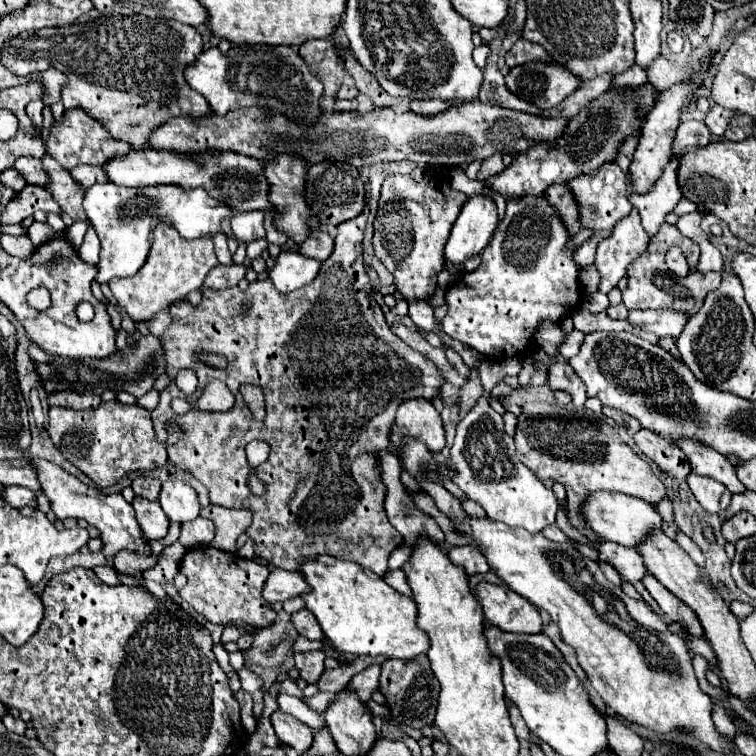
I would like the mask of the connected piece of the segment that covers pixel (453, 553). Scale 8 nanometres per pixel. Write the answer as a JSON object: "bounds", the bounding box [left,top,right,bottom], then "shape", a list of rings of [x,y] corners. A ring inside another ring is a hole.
{"bounds":[448,546,490,576],"shape":[[[454,546],[454,548],[448,552],[448,558],[450,558],[456,566],[462,566],[468,576],[472,576],[472,574],[486,574],[486,572],[490,570],[488,564],[486,564],[486,558],[482,556],[482,552],[478,552],[478,548]]]}

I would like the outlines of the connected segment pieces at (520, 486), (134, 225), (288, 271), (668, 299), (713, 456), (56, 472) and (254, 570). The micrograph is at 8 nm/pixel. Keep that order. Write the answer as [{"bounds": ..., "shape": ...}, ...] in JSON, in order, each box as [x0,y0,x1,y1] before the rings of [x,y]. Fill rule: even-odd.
[{"bounds":[450,358,558,532],"shape":[[[520,358],[503,359],[502,364],[482,360],[478,366],[478,374],[482,378],[484,394],[476,400],[474,408],[460,420],[456,428],[454,446],[450,450],[450,468],[454,470],[452,482],[460,486],[466,498],[478,502],[486,514],[494,520],[508,524],[510,528],[526,528],[528,532],[540,532],[548,524],[554,524],[558,498],[552,488],[546,488],[544,482],[526,468],[514,450],[514,440],[504,432],[502,416],[488,406],[488,394],[492,386],[502,382],[506,376],[517,376],[523,367]]]},{"bounds":[84,182,234,282],"shape":[[[110,182],[94,184],[84,192],[84,210],[102,242],[96,280],[110,282],[116,276],[134,276],[146,262],[152,246],[152,232],[162,222],[176,228],[182,238],[196,240],[210,236],[220,264],[232,264],[228,238],[222,232],[222,220],[232,220],[234,210],[206,194],[204,188],[186,190],[174,184],[158,184],[150,188],[118,188]]]},{"bounds":[268,252,318,294],"shape":[[[280,252],[274,268],[268,270],[268,278],[282,294],[306,286],[318,274],[318,260],[310,260],[300,252]]]},{"bounds":[622,224,722,316],"shape":[[[662,224],[658,234],[652,236],[646,254],[642,254],[638,260],[634,260],[628,266],[628,288],[622,292],[624,306],[628,310],[676,310],[676,312],[686,312],[688,316],[694,316],[702,308],[706,294],[710,290],[718,288],[718,284],[722,280],[720,272],[702,274],[696,268],[698,266],[698,258],[700,258],[700,246],[696,242],[692,242],[686,236],[682,236],[676,226]],[[672,246],[678,246],[684,252],[684,258],[686,258],[686,262],[690,266],[690,272],[684,278],[676,276],[666,266],[666,254],[668,254],[668,250]]]},{"bounds":[680,440,746,494],"shape":[[[682,440],[680,450],[686,454],[694,474],[722,482],[732,494],[746,492],[746,488],[736,476],[734,466],[724,456],[718,456],[718,452],[714,452],[712,448],[702,448],[702,444],[694,444],[694,440]]]},{"bounds":[30,458,148,556],"shape":[[[30,458],[30,466],[34,466],[38,480],[42,484],[42,492],[50,500],[50,508],[56,514],[56,520],[64,522],[65,518],[75,518],[86,520],[90,526],[96,526],[102,530],[102,554],[112,556],[120,550],[134,550],[138,554],[148,554],[146,540],[142,540],[142,532],[138,532],[138,522],[134,518],[132,504],[128,504],[122,494],[104,494],[98,488],[90,488],[82,484],[78,478],[62,470],[60,466],[42,460],[42,458]]]},{"bounds":[179,546,276,628],"shape":[[[192,546],[180,562],[180,572],[188,578],[188,585],[179,591],[180,598],[186,600],[198,616],[214,624],[246,622],[266,628],[274,622],[276,612],[262,598],[262,586],[268,576],[268,568],[256,560],[240,558],[238,554],[228,554],[214,546]]]}]

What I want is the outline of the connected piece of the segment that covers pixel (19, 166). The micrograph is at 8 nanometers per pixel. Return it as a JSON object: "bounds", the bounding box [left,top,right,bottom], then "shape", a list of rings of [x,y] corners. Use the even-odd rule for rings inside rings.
{"bounds":[12,156,48,186],"shape":[[[22,156],[22,158],[18,158],[18,160],[14,162],[12,168],[14,168],[28,184],[38,184],[38,186],[42,186],[42,184],[48,182],[46,172],[44,172],[44,168],[42,168],[42,162],[36,160],[36,158]]]}

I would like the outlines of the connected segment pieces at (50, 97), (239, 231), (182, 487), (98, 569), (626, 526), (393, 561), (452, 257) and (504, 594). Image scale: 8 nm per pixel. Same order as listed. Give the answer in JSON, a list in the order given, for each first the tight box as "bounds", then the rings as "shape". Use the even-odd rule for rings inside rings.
[{"bounds":[32,70,68,106],"shape":[[[50,70],[50,72],[42,72],[42,74],[34,74],[32,78],[42,80],[46,88],[46,96],[43,98],[43,102],[46,106],[60,101],[60,92],[62,92],[62,88],[64,88],[66,82],[68,82],[66,74],[56,72],[56,70]]]},{"bounds":[232,210,266,242],"shape":[[[254,210],[254,212],[242,212],[236,214],[232,220],[232,232],[238,240],[242,242],[252,242],[258,238],[264,238],[266,230],[264,230],[264,212],[262,210]]]},{"bounds":[158,482,200,522],"shape":[[[164,482],[158,498],[170,522],[190,522],[198,518],[200,504],[196,492],[184,482]]]},{"bounds":[92,565,121,586],"shape":[[[108,565],[96,566],[92,570],[96,574],[96,576],[98,576],[98,578],[100,578],[100,580],[105,584],[116,586],[121,583],[116,572],[112,567]]]},{"bounds":[584,492,662,548],"shape":[[[594,492],[592,496],[586,498],[584,504],[584,516],[586,522],[590,524],[590,528],[594,528],[594,532],[610,542],[618,542],[626,548],[634,548],[638,546],[642,540],[646,540],[646,536],[656,528],[662,528],[662,518],[656,512],[656,508],[652,504],[646,504],[644,500],[626,496],[626,494],[616,494],[616,492]]]},{"bounds":[388,544,410,570],"shape":[[[406,544],[398,546],[398,548],[390,554],[390,558],[388,558],[388,568],[390,568],[390,570],[400,568],[400,564],[404,564],[404,562],[408,562],[408,560],[410,560],[408,556],[410,556],[410,548],[408,548]]]},{"bounds":[444,196,498,266],"shape":[[[488,196],[468,198],[446,242],[446,252],[444,252],[446,262],[460,266],[472,256],[480,254],[490,244],[496,224],[498,216],[492,198]]]},{"bounds":[476,582,542,634],"shape":[[[480,582],[476,594],[482,602],[484,618],[488,624],[498,626],[504,632],[538,634],[542,630],[542,620],[538,608],[534,608],[526,598],[510,592],[506,586]]]}]

